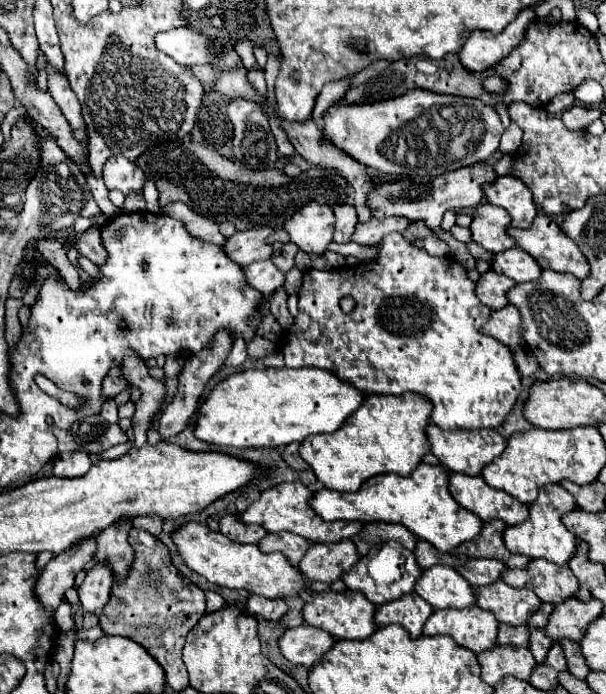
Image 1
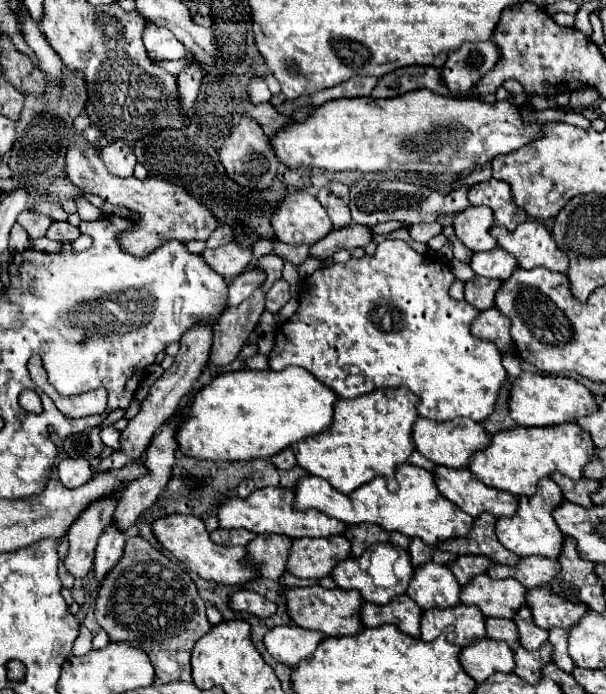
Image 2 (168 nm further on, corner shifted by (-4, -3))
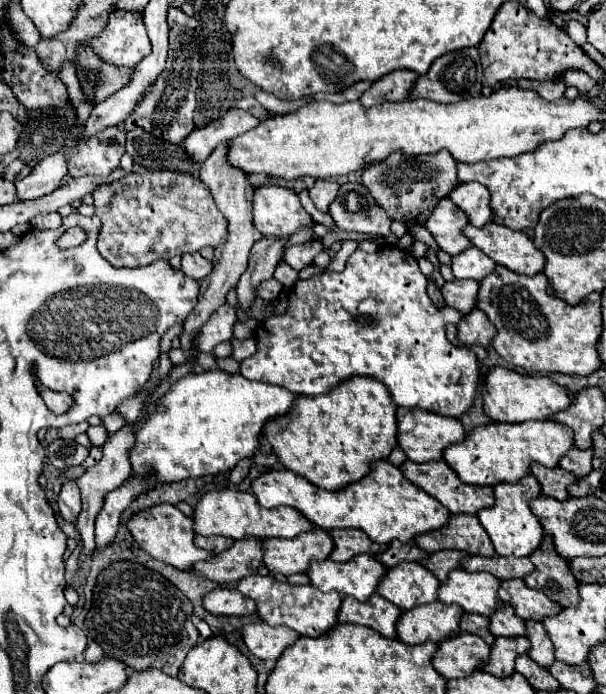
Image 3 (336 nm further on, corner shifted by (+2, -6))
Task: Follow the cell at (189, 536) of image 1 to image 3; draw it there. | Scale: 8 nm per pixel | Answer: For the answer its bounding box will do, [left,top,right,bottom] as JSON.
[129,504,215,570]

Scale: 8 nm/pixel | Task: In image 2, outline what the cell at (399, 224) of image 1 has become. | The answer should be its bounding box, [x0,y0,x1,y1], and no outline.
[309,225,371,259]

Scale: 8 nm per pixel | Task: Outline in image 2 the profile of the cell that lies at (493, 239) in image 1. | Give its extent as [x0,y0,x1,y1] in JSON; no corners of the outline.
[453,207,497,253]

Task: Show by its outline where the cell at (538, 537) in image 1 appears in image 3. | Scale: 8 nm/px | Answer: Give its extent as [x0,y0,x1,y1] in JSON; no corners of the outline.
[477,474,543,556]

